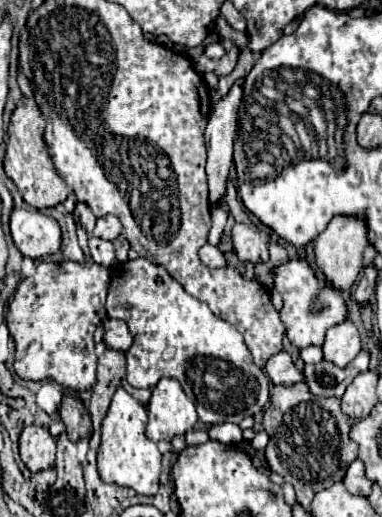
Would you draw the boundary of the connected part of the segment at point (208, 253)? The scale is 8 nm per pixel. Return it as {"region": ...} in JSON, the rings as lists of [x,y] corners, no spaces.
{"region":[[[206,243],[206,245],[200,249],[200,261],[202,261],[206,267],[210,267],[210,269],[216,269],[216,267],[224,267],[224,265],[226,265],[224,253],[222,253],[218,247],[210,245],[210,243]]]}

